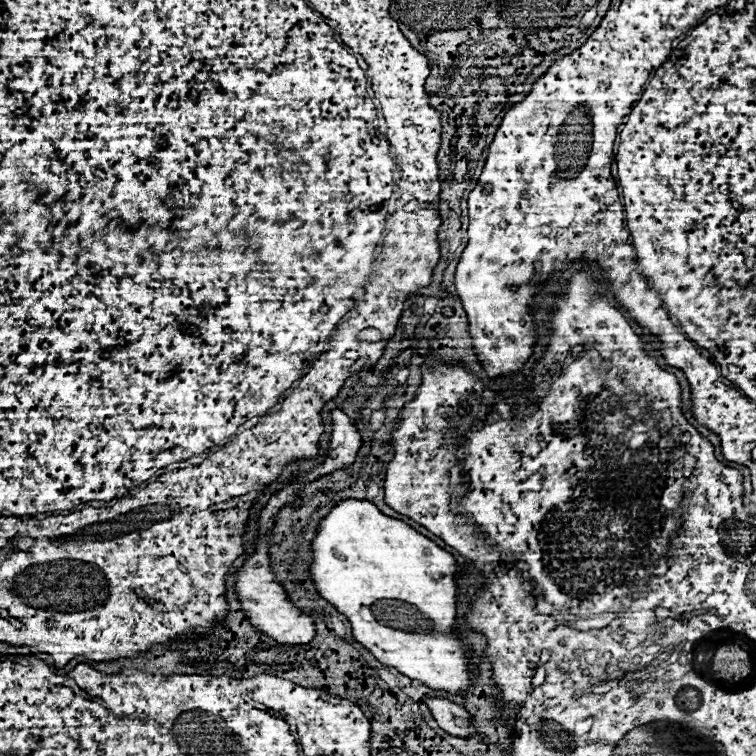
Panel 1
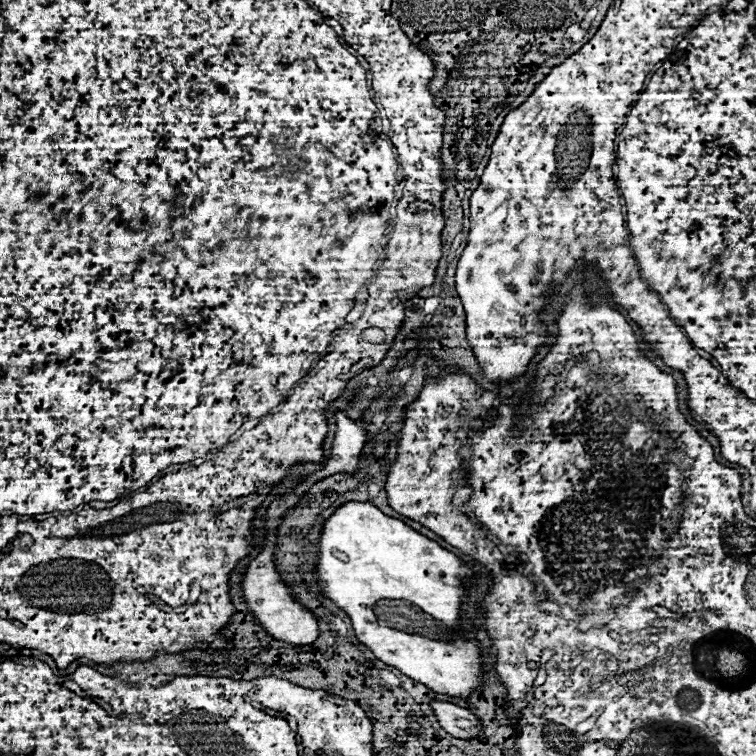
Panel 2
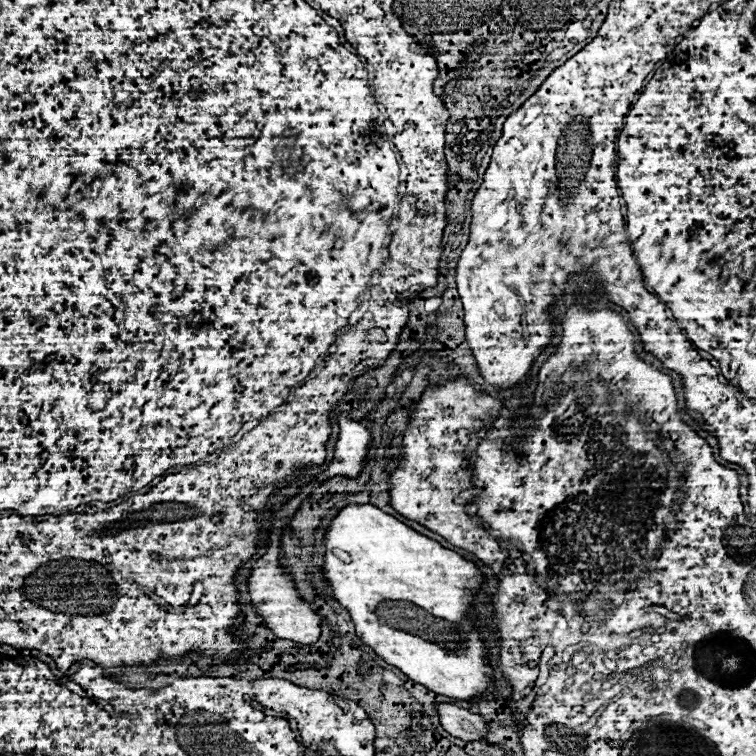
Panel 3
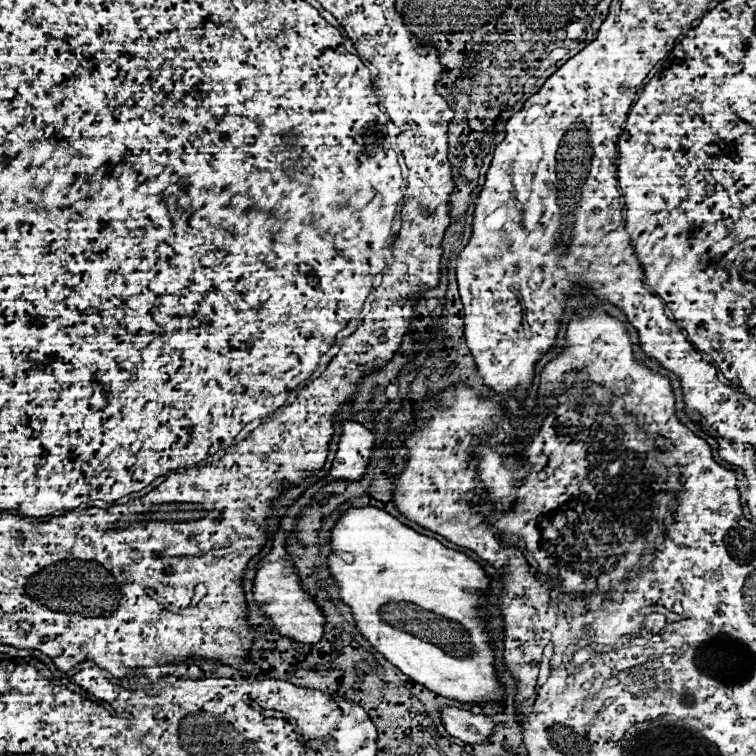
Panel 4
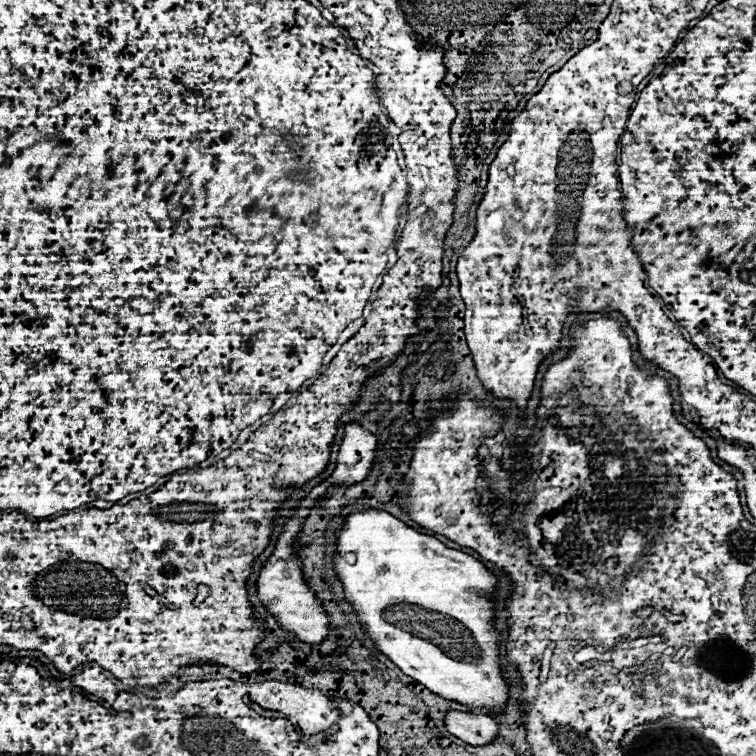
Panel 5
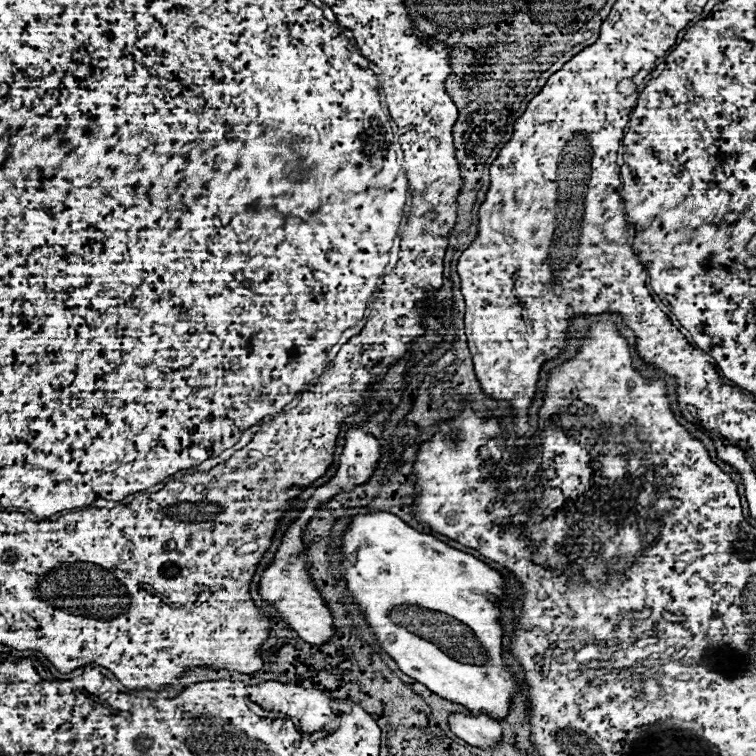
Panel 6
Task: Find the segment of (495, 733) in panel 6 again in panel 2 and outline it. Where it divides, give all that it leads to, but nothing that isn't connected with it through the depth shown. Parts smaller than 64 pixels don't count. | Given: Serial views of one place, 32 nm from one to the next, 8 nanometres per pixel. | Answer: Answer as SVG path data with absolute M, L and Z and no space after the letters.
M436 700L430 706L434 708L440 726L454 738L474 740L482 734L482 724L478 716L474 716L470 710L450 704L450 702L436 702Z

